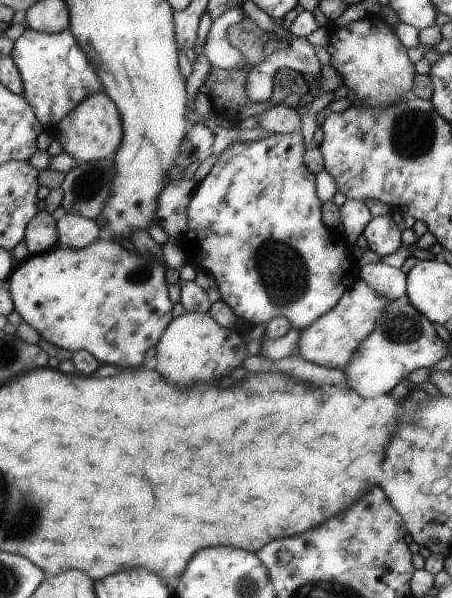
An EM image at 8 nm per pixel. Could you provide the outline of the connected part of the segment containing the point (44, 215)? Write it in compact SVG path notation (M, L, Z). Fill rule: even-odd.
M42 211L28 228L26 244L32 256L52 252L59 245L58 222L53 214Z

